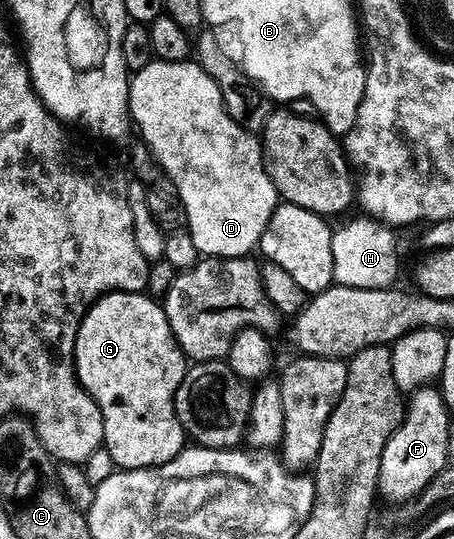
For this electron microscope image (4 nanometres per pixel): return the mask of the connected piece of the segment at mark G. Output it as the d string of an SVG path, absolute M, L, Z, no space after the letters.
M109 291L85 313L76 338L76 376L102 413L102 445L117 468L129 471L160 467L184 450L186 436L176 416L174 401L185 370L185 353L176 343L163 306L153 296L138 291Z

